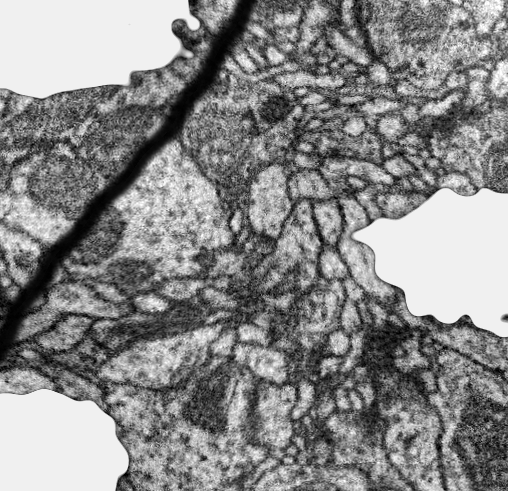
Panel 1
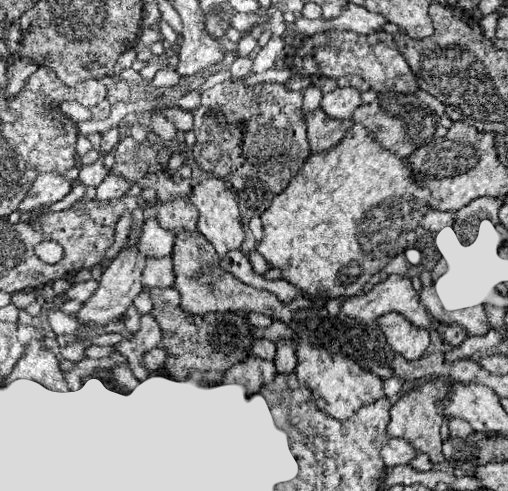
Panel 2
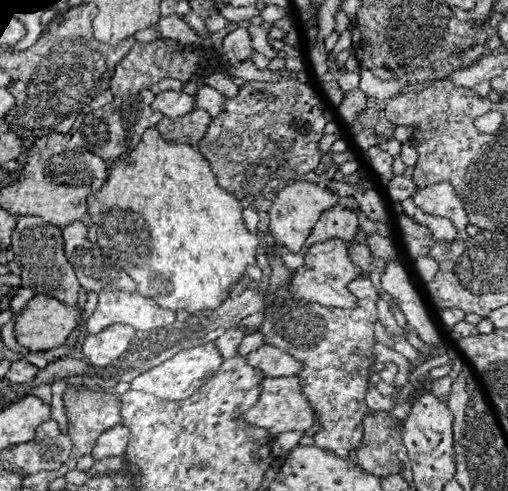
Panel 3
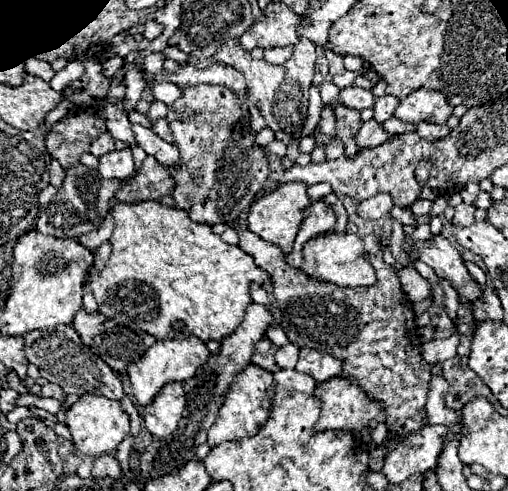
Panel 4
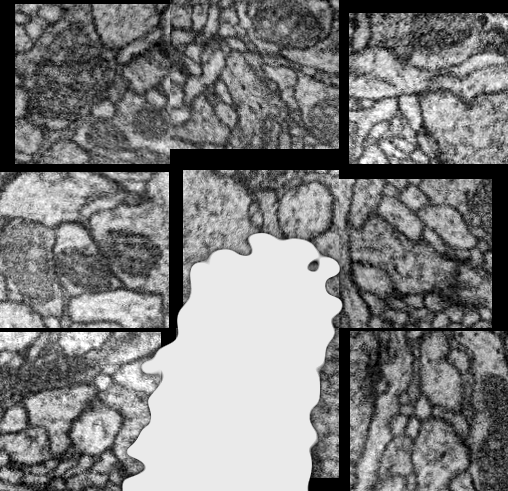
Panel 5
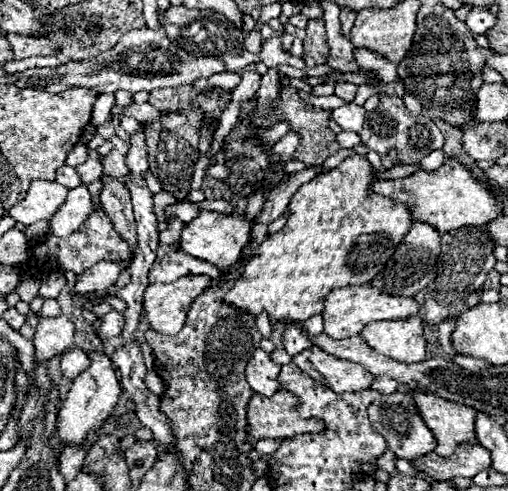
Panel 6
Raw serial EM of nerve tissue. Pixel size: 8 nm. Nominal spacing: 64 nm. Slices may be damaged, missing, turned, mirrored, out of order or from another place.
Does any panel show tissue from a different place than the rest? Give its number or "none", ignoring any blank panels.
none

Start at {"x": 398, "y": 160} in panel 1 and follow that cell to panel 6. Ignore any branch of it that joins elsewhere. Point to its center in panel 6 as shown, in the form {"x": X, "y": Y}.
{"x": 66, "y": 176}

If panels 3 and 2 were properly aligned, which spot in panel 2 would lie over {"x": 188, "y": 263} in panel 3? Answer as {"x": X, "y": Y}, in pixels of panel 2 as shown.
{"x": 317, "y": 261}

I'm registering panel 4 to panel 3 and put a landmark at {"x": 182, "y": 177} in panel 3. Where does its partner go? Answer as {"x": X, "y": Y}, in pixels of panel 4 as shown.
{"x": 161, "y": 229}

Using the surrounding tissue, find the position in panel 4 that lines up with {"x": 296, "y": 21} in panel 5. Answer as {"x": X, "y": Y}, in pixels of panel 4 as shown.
{"x": 220, "y": 11}

